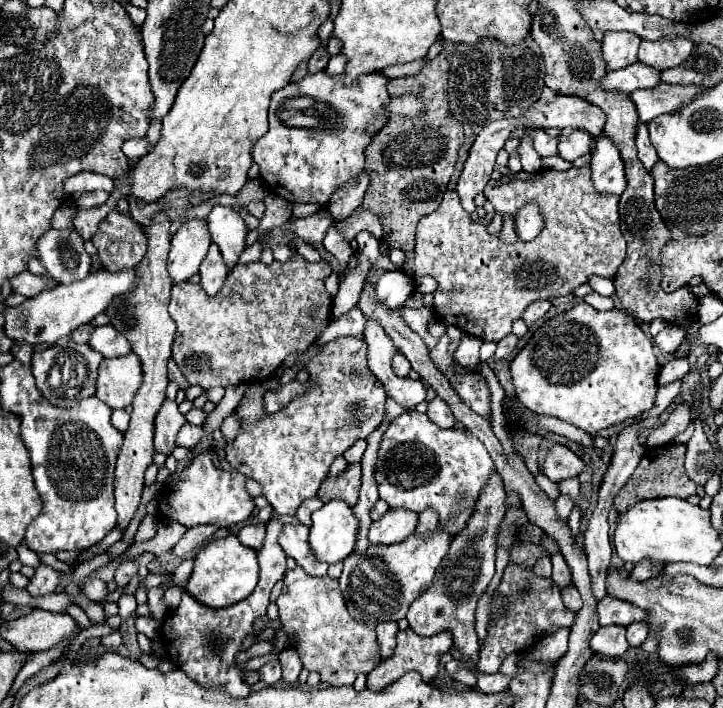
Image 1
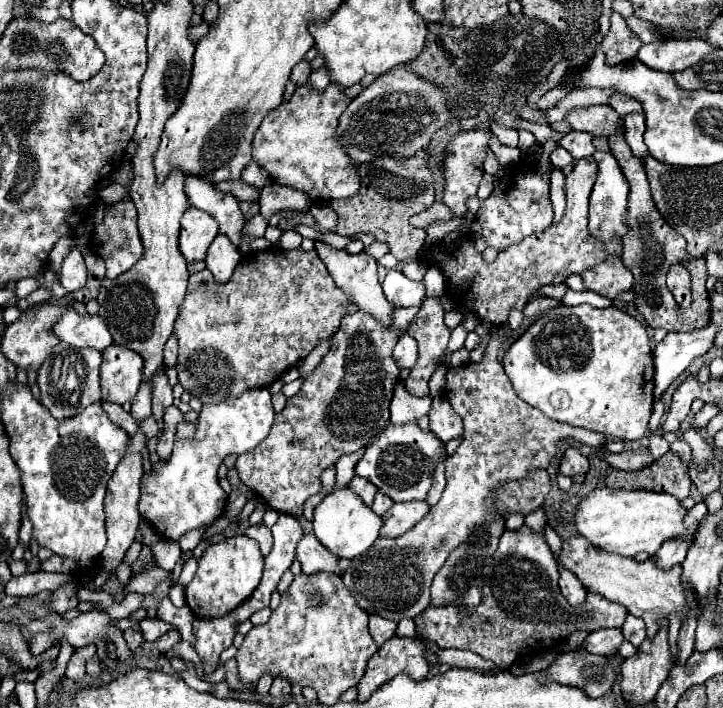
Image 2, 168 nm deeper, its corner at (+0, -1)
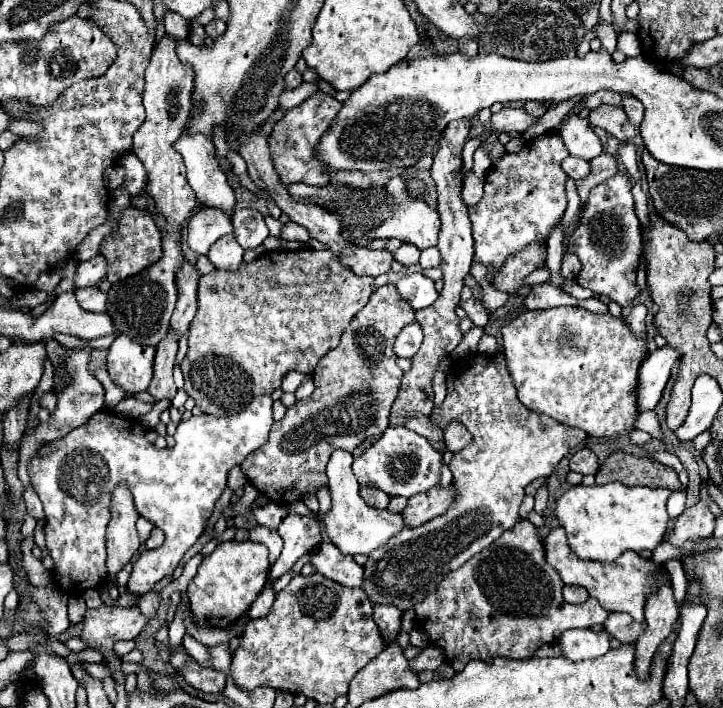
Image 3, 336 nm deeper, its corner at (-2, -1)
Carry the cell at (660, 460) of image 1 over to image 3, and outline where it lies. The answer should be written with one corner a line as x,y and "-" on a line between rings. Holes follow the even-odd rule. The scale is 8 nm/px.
613,453
597,471
595,481
599,485
619,481
623,485
645,485
645,487
665,487
671,491
683,491
683,485
675,469
647,457
633,457
625,453

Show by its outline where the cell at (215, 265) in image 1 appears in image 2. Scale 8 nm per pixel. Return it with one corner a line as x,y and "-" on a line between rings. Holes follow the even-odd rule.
217,235
217,239
211,243
207,251
207,269
213,273
213,277
219,283
227,283
227,279
233,275
237,263
241,261
241,253
225,235

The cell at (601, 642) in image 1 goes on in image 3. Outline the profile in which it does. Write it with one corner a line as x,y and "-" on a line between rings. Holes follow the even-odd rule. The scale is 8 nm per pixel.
569,629
559,637
559,647
565,659
585,661
605,655
609,651
609,641
611,635
605,629

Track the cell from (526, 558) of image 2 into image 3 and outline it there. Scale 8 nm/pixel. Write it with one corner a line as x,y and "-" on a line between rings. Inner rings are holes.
527,519
519,521
515,527
505,531
501,539
491,543
485,551
477,553
473,559
469,559
463,567
449,573
429,599
423,599
417,603
415,613
419,625
429,633
429,639
433,645
441,647
447,661
453,665
455,671
461,671
469,661
485,661
493,663
495,657
503,659
529,659
533,651
545,643
555,643
563,631
575,629
575,627
593,627
603,625
609,617
609,611
605,611
597,599
587,599
583,605
571,605
565,603
561,595
563,583
557,571
549,567
545,559
545,545
543,537
539,535
537,527
529,523

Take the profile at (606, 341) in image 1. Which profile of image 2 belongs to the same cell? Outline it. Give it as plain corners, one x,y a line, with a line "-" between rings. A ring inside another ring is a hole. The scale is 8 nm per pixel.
557,305
541,315
503,355
503,367
515,393
525,403
541,409
555,421
573,427
619,437
623,441
649,437
649,417
653,411
653,357
647,329
629,313
615,307
597,309
591,305

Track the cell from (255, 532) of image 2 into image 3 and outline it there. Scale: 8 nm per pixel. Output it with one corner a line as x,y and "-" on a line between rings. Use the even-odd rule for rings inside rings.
257,525
255,529
251,529
249,539
267,545
267,549
269,549
269,561
271,561
271,563
277,561
277,557
279,557
279,553
281,553
281,547
283,547
283,541
281,541
281,537
279,537
279,533
277,533
275,529

